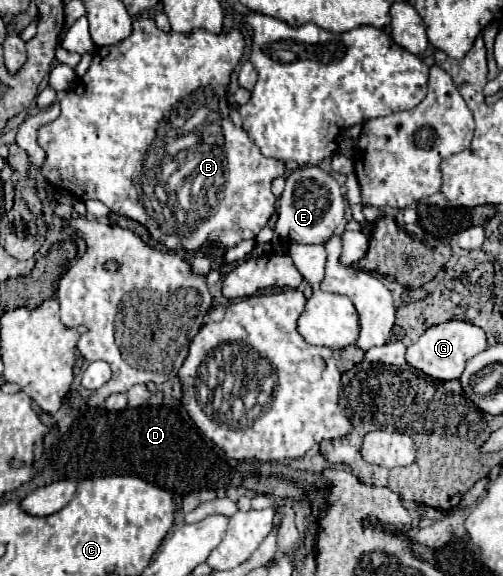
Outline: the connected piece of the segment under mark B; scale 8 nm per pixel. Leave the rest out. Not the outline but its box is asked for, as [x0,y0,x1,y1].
[37,17,285,251]

